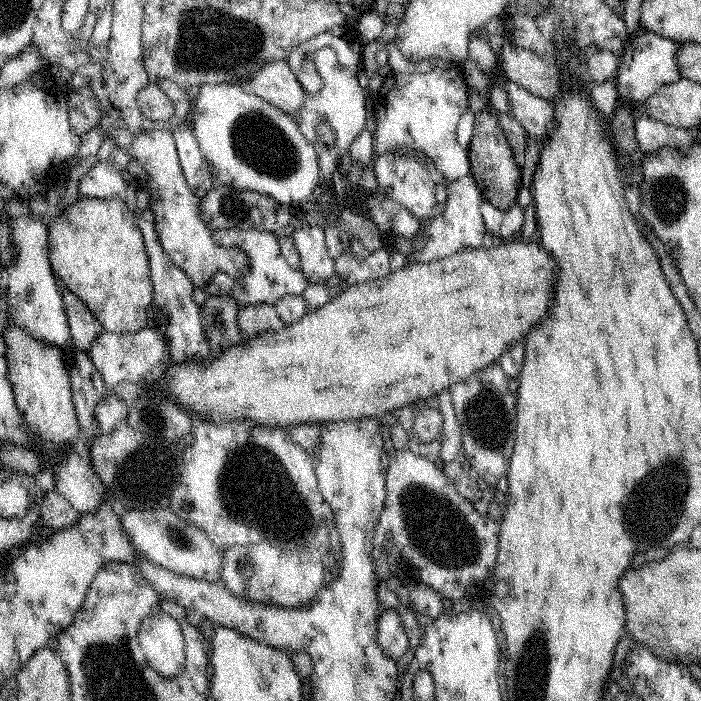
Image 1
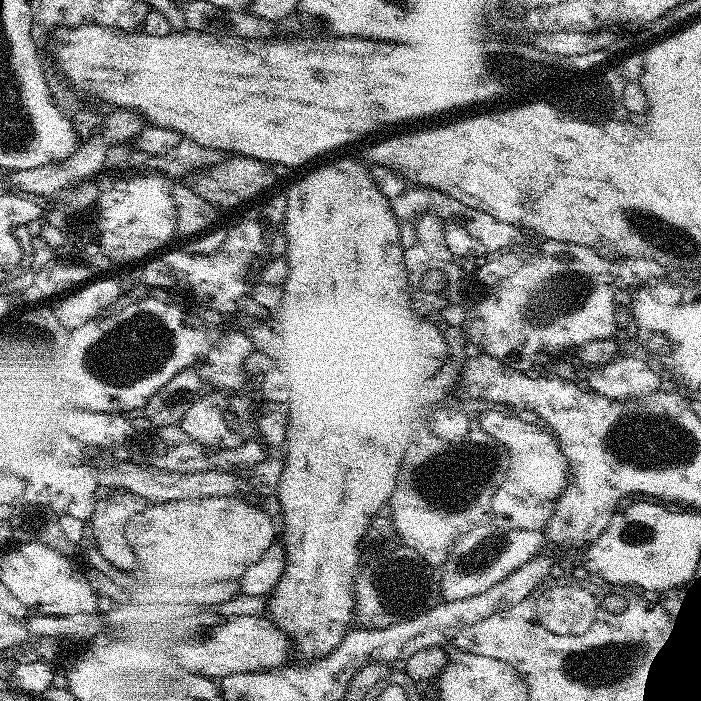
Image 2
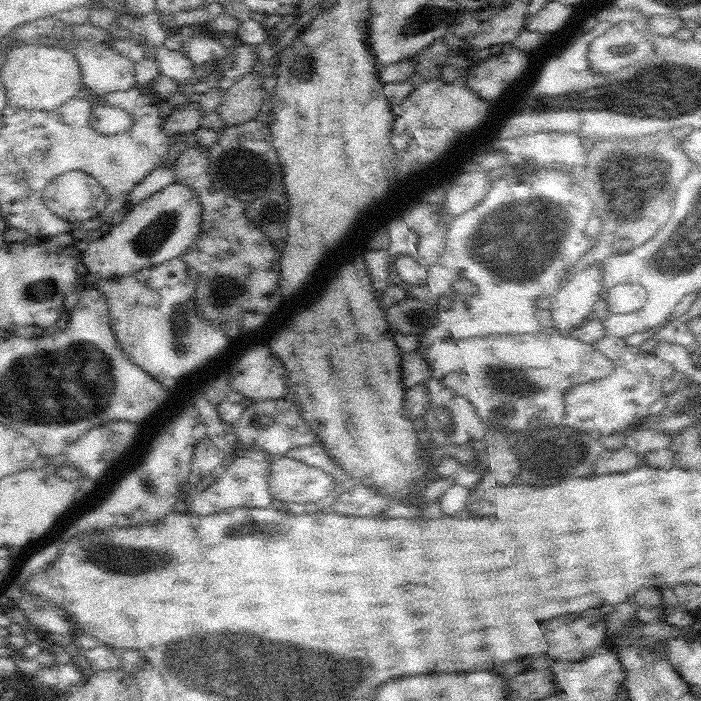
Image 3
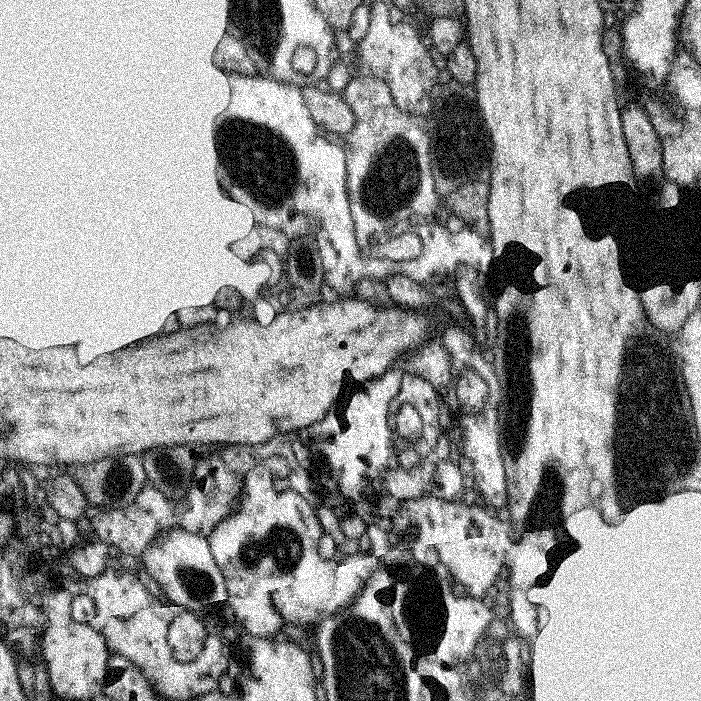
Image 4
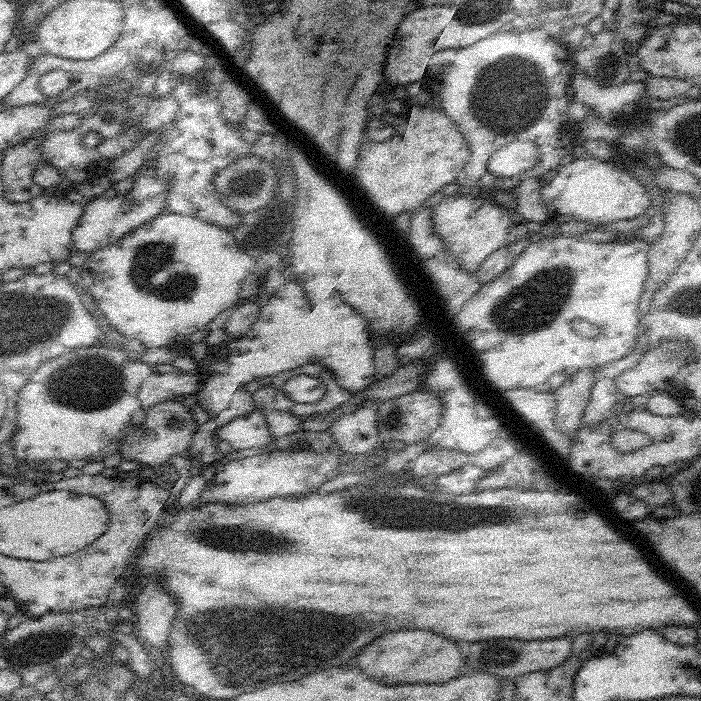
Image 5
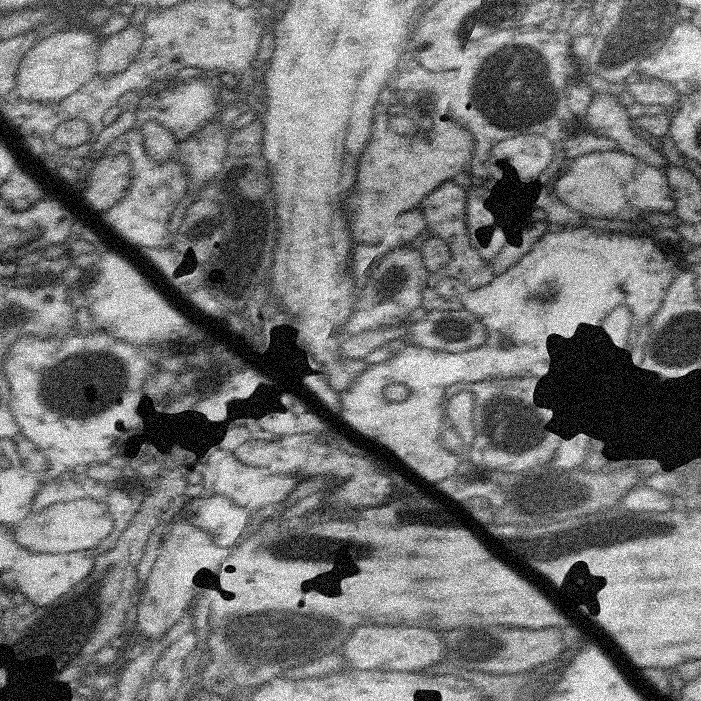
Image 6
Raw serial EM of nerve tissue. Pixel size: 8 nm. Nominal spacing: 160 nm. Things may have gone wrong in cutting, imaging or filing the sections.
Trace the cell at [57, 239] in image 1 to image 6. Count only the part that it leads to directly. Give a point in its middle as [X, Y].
[401, 178]

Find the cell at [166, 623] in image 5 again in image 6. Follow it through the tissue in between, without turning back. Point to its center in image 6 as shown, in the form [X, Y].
[190, 556]

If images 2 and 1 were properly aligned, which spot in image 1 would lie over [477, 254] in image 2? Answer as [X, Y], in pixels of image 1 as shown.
[469, 453]

